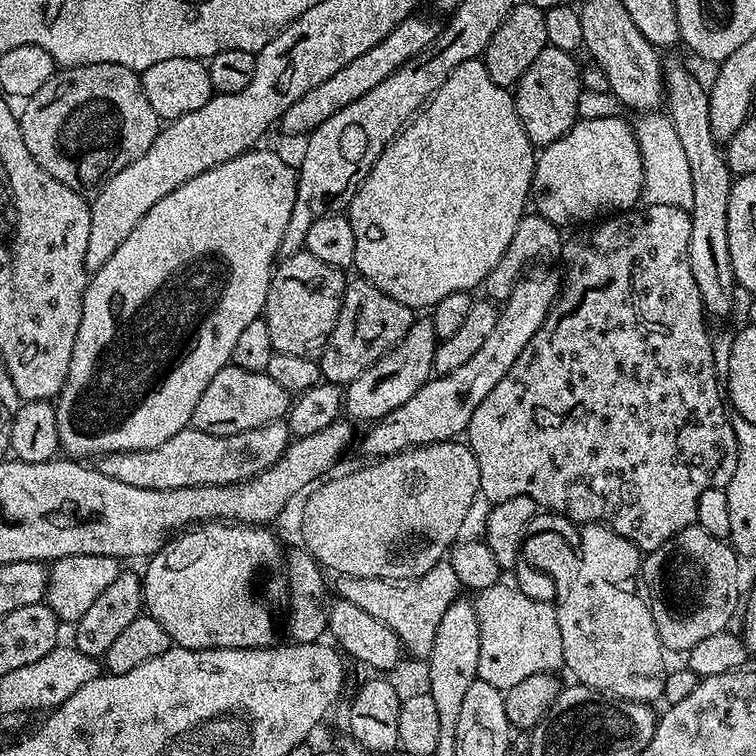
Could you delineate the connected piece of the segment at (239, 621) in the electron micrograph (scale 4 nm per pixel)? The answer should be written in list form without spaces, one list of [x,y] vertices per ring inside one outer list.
[[[209,522],[207,524],[194,524],[191,525],[187,530],[181,531],[179,534],[173,535],[172,539],[164,545],[162,550],[158,550],[151,556],[147,561],[148,569],[143,569],[142,572],[142,583],[144,585],[144,608],[146,609],[147,615],[153,616],[158,622],[158,626],[162,626],[162,630],[166,630],[166,634],[172,639],[173,645],[181,648],[271,648],[277,643],[278,637],[276,637],[276,623],[281,623],[282,613],[285,611],[288,603],[288,574],[286,571],[286,552],[282,547],[280,549],[280,540],[272,533],[273,529],[268,526],[261,526],[259,524],[237,524],[235,522]]]

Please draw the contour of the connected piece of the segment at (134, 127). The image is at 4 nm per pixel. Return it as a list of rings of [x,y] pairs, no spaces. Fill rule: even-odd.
[[[94,62],[57,70],[50,78],[50,82],[46,82],[46,86],[42,86],[42,90],[38,90],[38,94],[27,97],[23,101],[24,109],[19,109],[18,112],[22,142],[26,142],[26,150],[30,150],[30,154],[34,154],[34,162],[38,162],[38,166],[42,166],[42,170],[46,170],[46,174],[50,174],[54,178],[58,178],[58,182],[70,186],[70,190],[81,194],[92,194],[114,174],[118,174],[118,170],[122,170],[126,166],[130,166],[130,162],[142,158],[142,154],[146,154],[146,150],[150,150],[154,138],[160,133],[162,121],[158,114],[154,114],[154,106],[150,106],[150,98],[146,98],[146,90],[142,86],[140,77],[141,73],[130,70],[126,66],[118,66],[114,62]]]

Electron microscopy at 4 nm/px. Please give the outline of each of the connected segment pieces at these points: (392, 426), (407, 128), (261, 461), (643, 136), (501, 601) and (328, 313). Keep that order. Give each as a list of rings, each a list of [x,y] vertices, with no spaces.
[[[536,266],[524,273],[507,300],[503,301],[498,322],[494,322],[494,331],[467,362],[450,374],[427,380],[414,398],[402,402],[398,410],[386,414],[369,427],[372,429],[364,440],[364,452],[368,458],[393,456],[395,452],[405,452],[408,448],[437,444],[459,437],[467,429],[482,398],[486,398],[502,378],[506,378],[506,370],[518,362],[518,354],[526,350],[526,342],[538,334],[542,322],[546,322],[548,309],[560,294],[561,281],[548,280],[548,272],[544,268],[547,267]]]
[[[477,58],[462,62],[442,82],[442,86],[428,101],[426,110],[421,111],[411,122],[404,125],[404,129],[392,139],[392,143],[384,149],[384,153],[377,158],[374,166],[368,172],[368,177],[360,183],[354,198],[348,203],[346,215],[350,226],[354,230],[354,268],[363,279],[368,280],[378,290],[390,294],[398,302],[402,302],[407,308],[419,310],[431,309],[446,294],[455,292],[472,292],[483,285],[486,274],[498,266],[498,258],[506,254],[506,246],[510,246],[510,238],[514,238],[514,230],[518,230],[518,222],[526,215],[524,203],[529,203],[532,190],[532,175],[536,169],[537,153],[518,118],[518,110],[513,93],[509,89],[498,86],[490,74],[486,74],[486,66],[483,59]]]
[[[275,420],[266,426],[246,430],[242,434],[219,436],[206,434],[191,426],[183,428],[174,438],[166,438],[162,446],[133,452],[111,452],[95,461],[95,468],[114,482],[138,486],[138,490],[178,490],[194,486],[226,486],[249,480],[262,470],[274,466],[284,457],[290,443],[288,425]]]
[[[653,110],[645,112],[639,117],[640,121],[635,121],[634,131],[636,134],[636,141],[638,142],[638,150],[642,154],[642,170],[644,171],[644,194],[643,199],[648,204],[661,204],[662,206],[678,206],[685,210],[691,210],[694,206],[694,186],[690,182],[690,165],[686,162],[686,153],[682,150],[682,145],[678,139],[678,133],[674,131],[674,126],[668,121],[667,115],[663,111]]]
[[[507,582],[495,584],[486,590],[476,592],[474,596],[478,626],[480,627],[480,672],[483,673],[482,679],[490,682],[490,686],[501,690],[506,690],[510,686],[518,686],[518,682],[530,678],[530,674],[542,674],[543,672],[556,674],[564,668],[562,633],[558,631],[557,605],[551,600],[534,602],[530,598],[526,598],[526,594],[522,594],[519,587],[509,584]]]
[[[307,250],[283,257],[275,265],[262,313],[270,326],[273,352],[319,357],[336,325],[345,287],[346,276],[341,269],[326,266],[326,262],[314,258]]]

